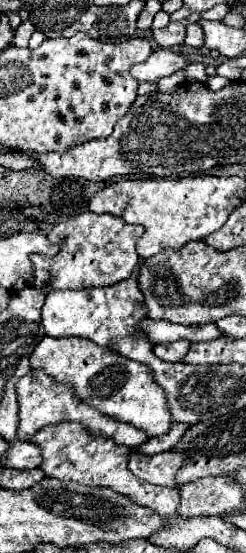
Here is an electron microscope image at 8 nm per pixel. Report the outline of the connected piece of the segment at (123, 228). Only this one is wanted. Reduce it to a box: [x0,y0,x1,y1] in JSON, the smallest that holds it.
[30,212,142,294]

